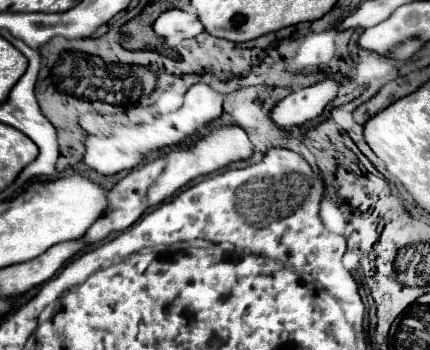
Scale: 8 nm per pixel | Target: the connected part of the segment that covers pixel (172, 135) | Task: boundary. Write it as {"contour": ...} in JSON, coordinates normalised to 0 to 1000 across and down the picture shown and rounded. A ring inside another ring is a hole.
{"contour":[[[458,237],[430,266],[426,306],[407,323],[370,329],[347,357],[319,357],[319,363],[277,357],[277,363],[263,369],[258,391],[207,386],[202,403],[198,403],[202,431],[198,431],[193,460],[198,460],[198,471],[207,471],[216,489],[226,489],[235,500],[267,500],[277,489],[300,489],[300,483],[328,471],[347,437],[398,420],[398,414],[421,414],[421,403],[430,403],[435,391],[453,386],[463,369],[481,363],[491,346],[514,334],[514,323],[519,323],[514,289],[519,289],[514,266],[495,260],[486,243]]]}

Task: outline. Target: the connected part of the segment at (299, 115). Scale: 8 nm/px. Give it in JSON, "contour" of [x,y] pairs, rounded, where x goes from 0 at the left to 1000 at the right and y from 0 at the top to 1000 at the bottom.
{"contour":[[[770,226],[709,254],[691,254],[626,317],[626,340],[649,374],[672,380],[677,369],[700,363],[723,340],[742,334],[756,300],[770,283],[779,283],[784,260],[788,260],[788,243]]]}

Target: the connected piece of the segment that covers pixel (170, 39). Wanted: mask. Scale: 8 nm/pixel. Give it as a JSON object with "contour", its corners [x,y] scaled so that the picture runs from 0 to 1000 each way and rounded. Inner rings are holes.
{"contour":[[[398,26],[374,37],[370,54],[356,66],[356,83],[398,137],[407,134],[409,114],[458,106],[463,94],[477,89],[472,66],[458,54],[449,31],[421,31],[421,26]]]}

